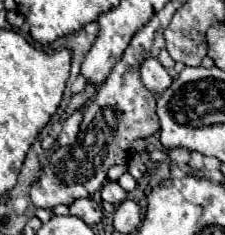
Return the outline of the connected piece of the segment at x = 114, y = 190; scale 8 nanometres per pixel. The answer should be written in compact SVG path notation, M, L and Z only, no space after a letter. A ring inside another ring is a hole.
M105 182L101 186L101 198L111 202L113 206L119 206L127 198L127 192L117 182Z

